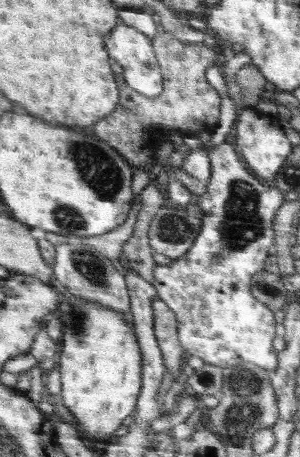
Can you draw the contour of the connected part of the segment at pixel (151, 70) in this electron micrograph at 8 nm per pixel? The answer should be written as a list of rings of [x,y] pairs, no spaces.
[[[123,23],[114,29],[109,39],[111,56],[123,66],[127,86],[145,97],[157,97],[163,92],[161,68],[153,48],[153,41],[146,34]]]

